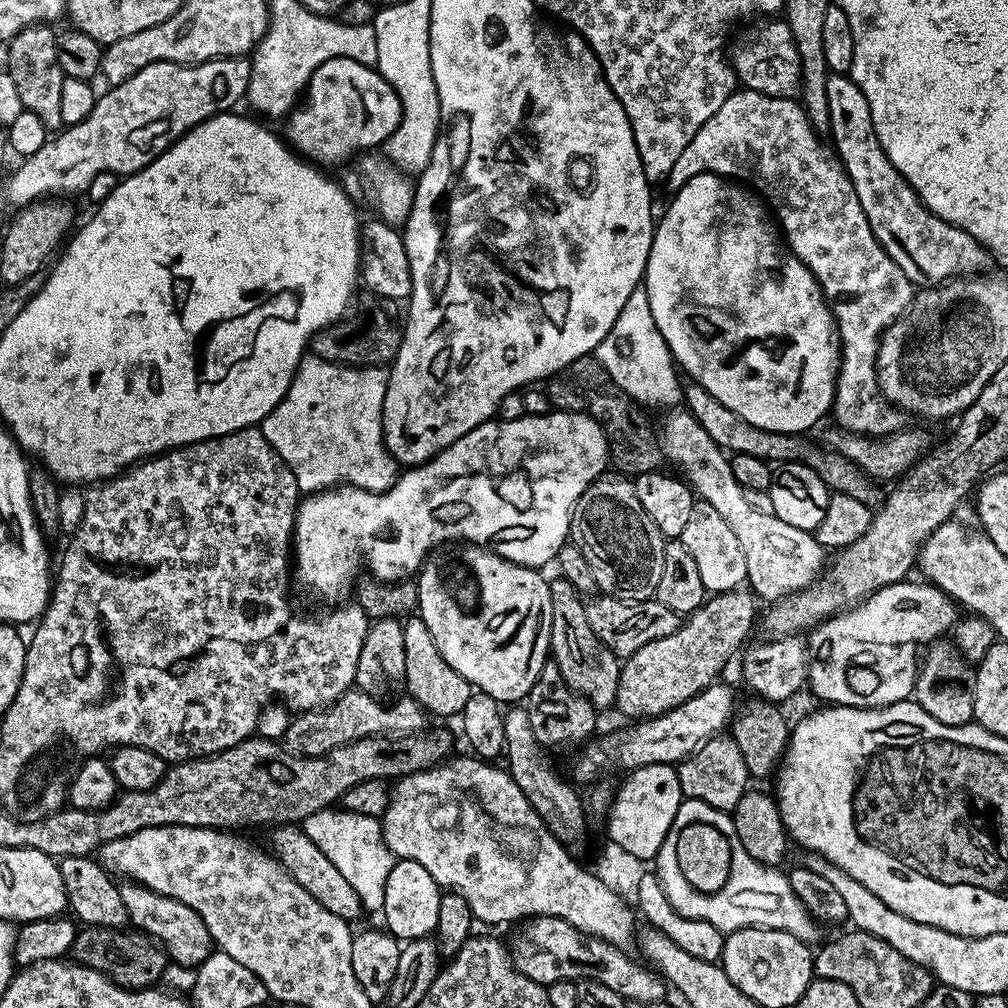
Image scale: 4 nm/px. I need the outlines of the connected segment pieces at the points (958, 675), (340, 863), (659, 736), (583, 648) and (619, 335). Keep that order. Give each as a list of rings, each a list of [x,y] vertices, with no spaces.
[[[932,642],[927,645],[916,674],[916,691],[914,699],[917,704],[938,718],[946,726],[962,726],[974,720],[974,690],[976,674],[973,665],[969,664],[955,643]]]
[[[330,807],[318,814],[310,814],[310,818],[302,822],[302,827],[314,846],[318,846],[318,850],[322,850],[322,854],[326,854],[330,862],[334,862],[342,878],[346,878],[346,882],[354,886],[354,894],[358,894],[363,911],[379,913],[384,907],[386,878],[394,863],[393,854],[384,841],[381,821],[375,816]]]
[[[723,682],[711,684],[694,694],[694,698],[690,698],[685,704],[671,708],[661,716],[637,719],[629,723],[632,725],[625,732],[612,732],[609,736],[597,735],[583,749],[585,752],[573,762],[571,779],[577,785],[591,785],[599,777],[596,776],[599,772],[604,772],[615,764],[621,764],[624,770],[655,764],[679,765],[691,752],[697,752],[705,742],[721,735],[731,725],[737,708],[736,692],[730,685]]]
[[[556,578],[549,583],[552,611],[551,659],[558,666],[562,678],[578,696],[585,696],[593,708],[611,709],[616,702],[622,660],[606,647],[590,628],[588,608],[581,595],[566,579]]]
[[[642,286],[630,294],[618,314],[617,321],[606,334],[606,338],[596,347],[594,355],[620,389],[629,394],[640,394],[639,399],[647,407],[658,406],[670,410],[683,401],[683,385],[681,380],[678,380],[677,365],[668,343],[662,338],[661,331],[654,322],[648,295]]]

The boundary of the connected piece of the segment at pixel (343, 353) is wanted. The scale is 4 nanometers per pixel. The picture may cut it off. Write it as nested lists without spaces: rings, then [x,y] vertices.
[[[364,294],[364,297],[359,300],[360,297],[351,305],[350,317],[352,316],[352,320],[341,318],[312,337],[310,341],[311,351],[320,360],[325,360],[331,364],[343,364],[345,368],[378,368],[391,365],[392,361],[396,359],[396,351],[400,349],[401,325],[399,323],[395,324],[388,317],[384,310],[385,305],[379,299]]]

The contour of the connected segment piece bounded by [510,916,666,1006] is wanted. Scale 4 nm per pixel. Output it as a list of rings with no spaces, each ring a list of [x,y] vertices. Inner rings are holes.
[[[553,916],[531,917],[524,926],[510,943],[510,955],[512,965],[526,978],[545,986],[563,980],[597,980],[625,1000],[637,1000],[645,1006],[663,998],[665,981],[631,960],[621,945],[600,940]]]

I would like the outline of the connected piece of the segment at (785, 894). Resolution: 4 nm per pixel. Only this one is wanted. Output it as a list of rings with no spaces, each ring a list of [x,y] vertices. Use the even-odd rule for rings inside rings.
[[[681,799],[678,814],[674,814],[674,822],[670,826],[670,830],[660,847],[660,853],[657,854],[654,861],[655,875],[659,876],[664,893],[670,898],[672,905],[679,912],[689,912],[694,914],[697,920],[710,922],[725,934],[736,932],[739,928],[773,928],[774,930],[794,934],[799,940],[812,942],[812,939],[816,936],[816,928],[818,928],[817,921],[813,920],[811,914],[806,910],[806,906],[802,906],[802,902],[794,894],[787,875],[783,871],[780,873],[781,869],[779,867],[767,868],[762,862],[754,862],[754,858],[750,858],[750,854],[746,854],[746,850],[742,850],[742,842],[738,842],[738,830],[734,830],[731,815],[727,812],[719,812],[717,808],[714,809],[714,818],[712,818],[712,844],[724,844],[726,850],[728,850],[728,860],[734,866],[726,872],[726,876],[722,876],[722,882],[718,888],[714,888],[714,890],[694,890],[693,884],[690,884],[684,878],[682,868],[690,860],[692,876],[694,876],[694,850],[698,850],[696,843],[698,842],[698,833],[700,833],[700,824],[694,818],[694,816],[698,816],[696,806],[700,806],[700,802],[697,800]]]

